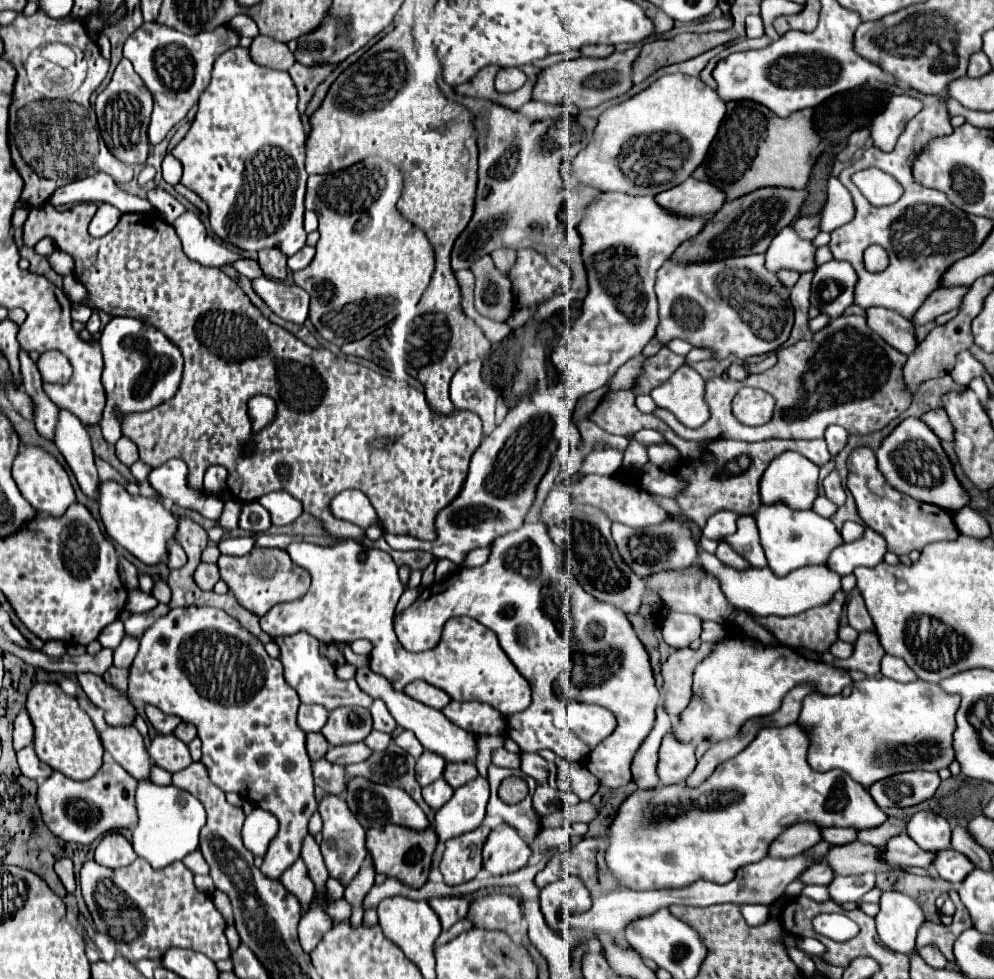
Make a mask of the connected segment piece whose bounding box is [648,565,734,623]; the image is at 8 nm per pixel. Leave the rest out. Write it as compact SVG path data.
M692 565L684 571L666 571L666 573L652 575L648 579L648 587L660 593L660 597L670 607L670 611L690 613L690 615L700 617L702 621L724 623L734 611L734 607L724 599L724 593L720 591L720 585L716 583L716 579L710 573L704 573L700 565Z

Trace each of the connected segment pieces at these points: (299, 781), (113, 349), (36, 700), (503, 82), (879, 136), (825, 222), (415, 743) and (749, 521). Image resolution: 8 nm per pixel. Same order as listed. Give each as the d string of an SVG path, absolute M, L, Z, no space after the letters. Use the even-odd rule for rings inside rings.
M170 609L168 615L160 617L140 637L140 649L130 667L128 695L134 703L154 705L166 715L176 715L184 723L192 723L202 741L200 761L204 763L212 783L216 783L224 793L238 793L278 819L278 833L270 841L268 853L260 867L264 875L278 879L300 857L302 841L308 835L308 821L318 811L312 761L306 753L306 733L296 725L300 699L284 679L282 663L272 659L254 635L248 635L248 631L244 631L236 619L220 609Z
M114 317L102 329L100 347L104 355L102 383L108 397L100 427L104 439L114 445L122 435L116 415L132 411L148 411L174 397L182 379L184 361L178 347L170 343L156 327L132 317Z
M36 683L28 691L26 709L36 729L34 751L40 761L76 781L86 781L100 769L104 747L92 725L92 719L80 709L74 697L66 695L56 683Z
M516 67L512 69L500 69L496 75L496 89L498 91L516 91L518 87L522 87L526 83L526 79L508 79L508 73L524 73Z
M892 95L886 101L882 113L878 113L870 123L870 133L874 145L882 151L890 151L896 145L900 131L906 127L906 121L912 119L922 109L922 103L912 97Z
M828 177L828 199L820 211L820 231L830 233L836 227L848 223L852 215L854 207L848 189L836 177Z
M404 731L402 735L398 735L398 737L394 739L394 743L396 743L398 747L402 747L404 751L408 751L408 753L410 753L412 757L416 757L416 759L418 759L418 757L422 755L422 751L424 751L424 749L420 747L420 741L418 741L410 731Z
M744 515L738 517L736 521L738 529L734 535L730 535L726 541L752 565L752 567L766 567L766 557L760 545L760 537L758 537L758 529L754 523L754 517Z

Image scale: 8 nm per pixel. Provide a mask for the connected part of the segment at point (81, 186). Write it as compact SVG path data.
M96 173L88 179L64 185L58 188L48 199L54 207L80 201L92 201L92 203L110 203L118 207L122 213L148 213L152 211L152 205L148 199L140 199L136 195L124 193L108 175Z

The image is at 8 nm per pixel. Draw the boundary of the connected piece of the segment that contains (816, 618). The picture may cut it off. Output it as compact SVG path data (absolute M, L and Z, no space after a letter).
M838 591L832 603L816 609L808 609L794 617L756 617L756 623L776 635L782 645L788 647L808 647L818 653L828 651L828 647L838 639L836 629L840 621L840 611L844 605L844 591Z

